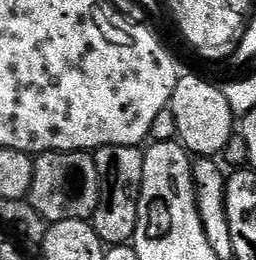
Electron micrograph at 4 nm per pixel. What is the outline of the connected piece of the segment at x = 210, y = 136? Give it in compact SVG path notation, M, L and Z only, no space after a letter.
M184 73L170 98L169 109L177 122L177 138L188 153L198 157L216 157L235 133L235 115L229 107L222 87L215 86L199 76Z

